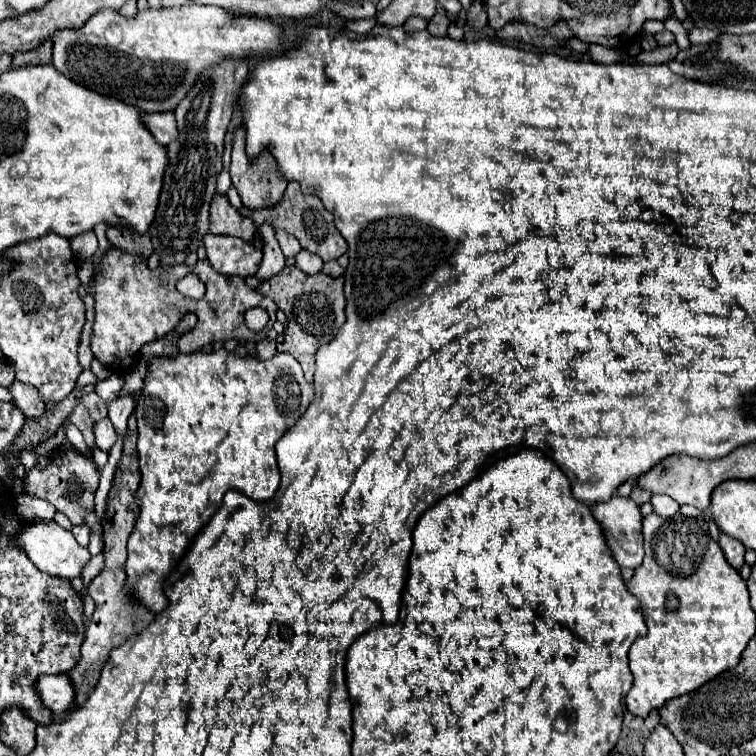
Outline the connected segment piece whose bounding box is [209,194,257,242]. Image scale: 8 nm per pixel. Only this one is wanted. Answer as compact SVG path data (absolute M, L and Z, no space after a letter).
M215 194L211 202L211 234L237 236L245 242L251 242L257 234L257 226L249 216L243 216L237 208L233 208L223 194Z

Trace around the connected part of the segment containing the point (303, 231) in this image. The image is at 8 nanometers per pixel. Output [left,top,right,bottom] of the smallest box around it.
[269,180,347,262]

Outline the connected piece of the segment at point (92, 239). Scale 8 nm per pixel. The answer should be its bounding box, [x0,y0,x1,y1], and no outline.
[71,232,97,260]

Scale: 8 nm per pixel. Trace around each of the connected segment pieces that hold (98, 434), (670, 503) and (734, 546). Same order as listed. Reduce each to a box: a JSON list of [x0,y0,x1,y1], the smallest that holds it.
[[93,418,117,450],[651,494,679,518],[719,534,745,570]]

